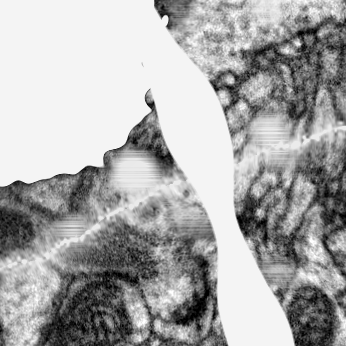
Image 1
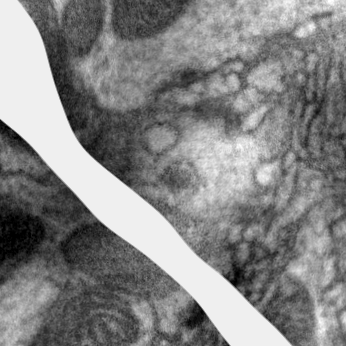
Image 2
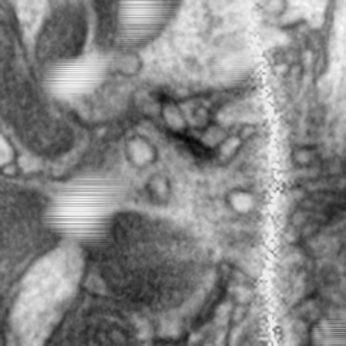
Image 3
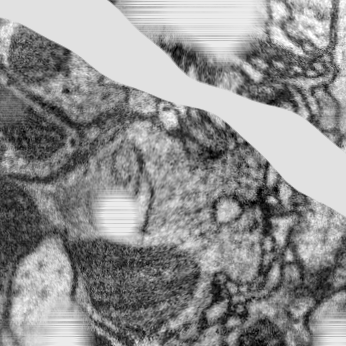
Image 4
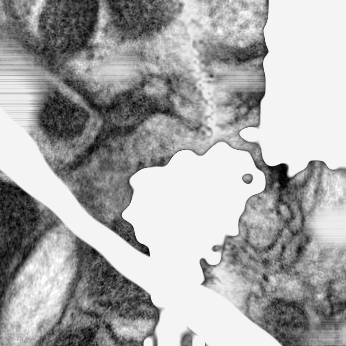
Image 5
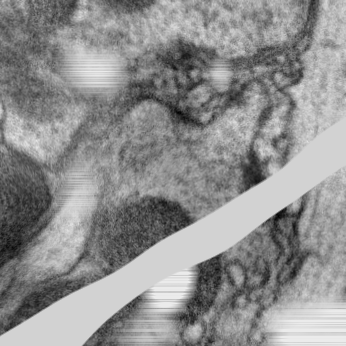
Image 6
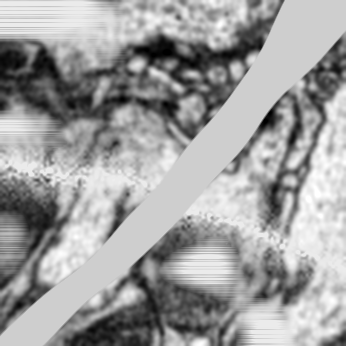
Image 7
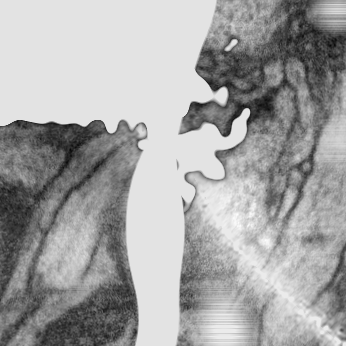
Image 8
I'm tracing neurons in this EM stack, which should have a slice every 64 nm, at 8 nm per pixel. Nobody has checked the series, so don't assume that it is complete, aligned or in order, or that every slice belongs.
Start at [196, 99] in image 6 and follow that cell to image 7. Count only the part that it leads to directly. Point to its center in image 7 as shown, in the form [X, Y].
[189, 111]

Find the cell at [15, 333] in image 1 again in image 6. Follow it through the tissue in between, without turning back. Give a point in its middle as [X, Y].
[50, 252]

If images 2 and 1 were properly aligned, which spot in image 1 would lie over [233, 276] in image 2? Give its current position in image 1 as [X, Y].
[203, 294]

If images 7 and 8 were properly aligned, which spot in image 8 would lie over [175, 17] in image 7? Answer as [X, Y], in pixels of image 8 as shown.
[223, 32]

